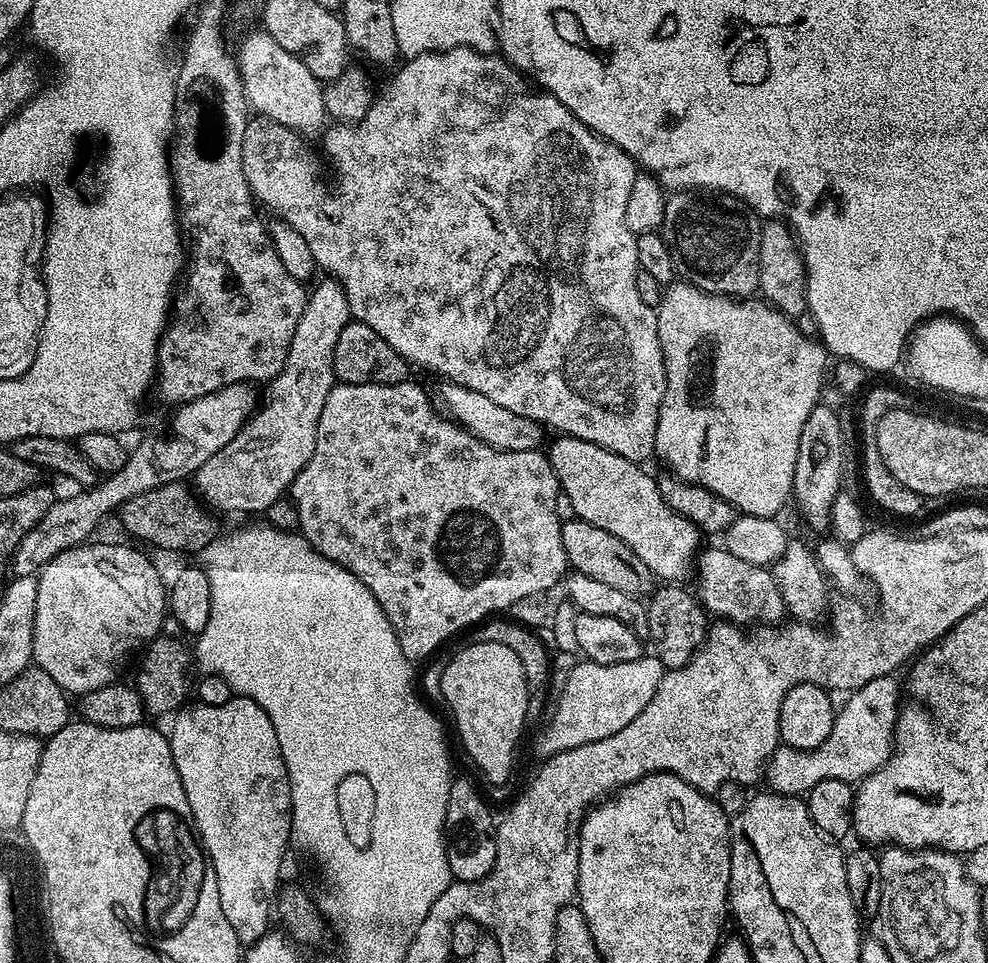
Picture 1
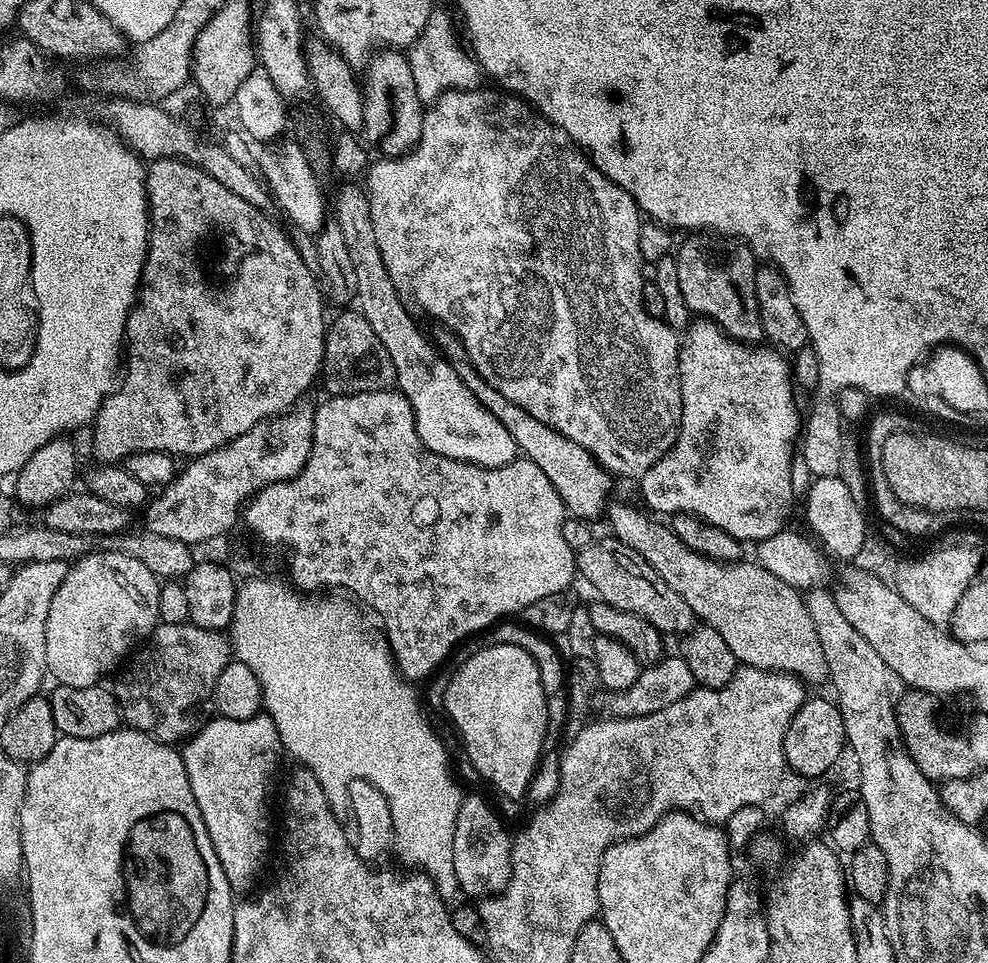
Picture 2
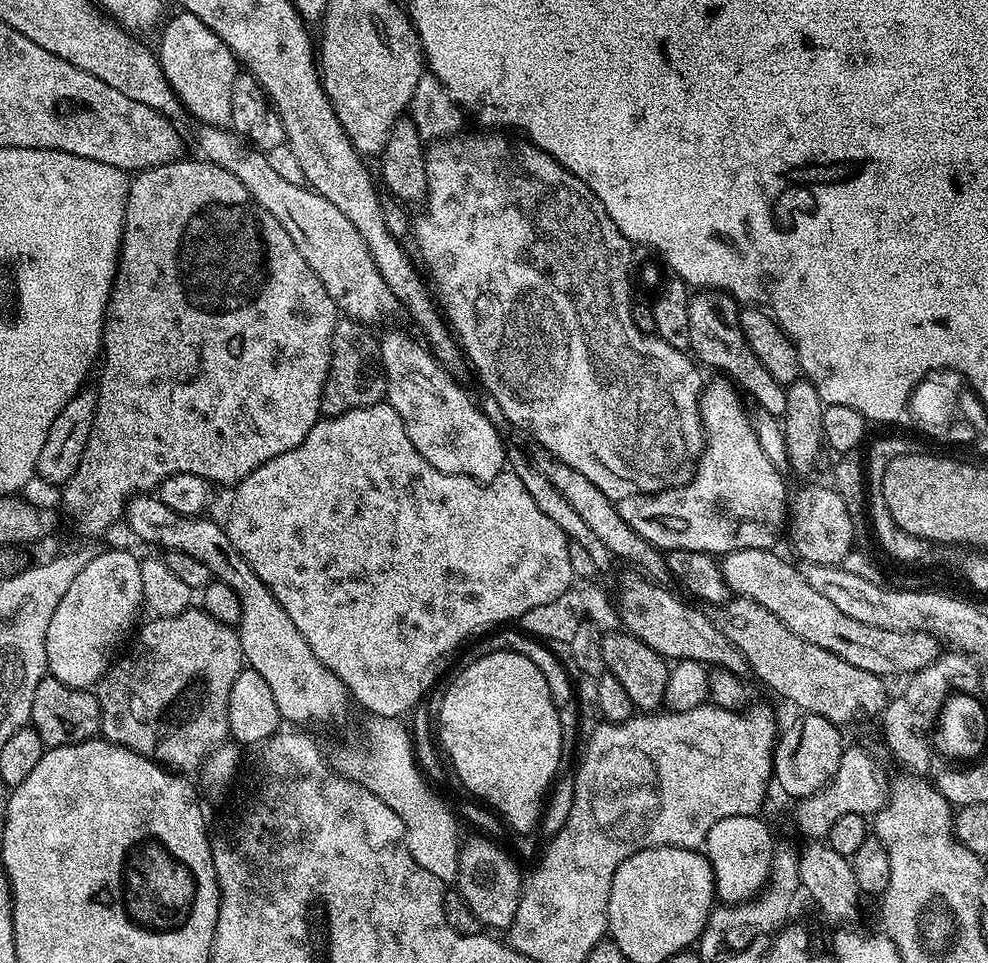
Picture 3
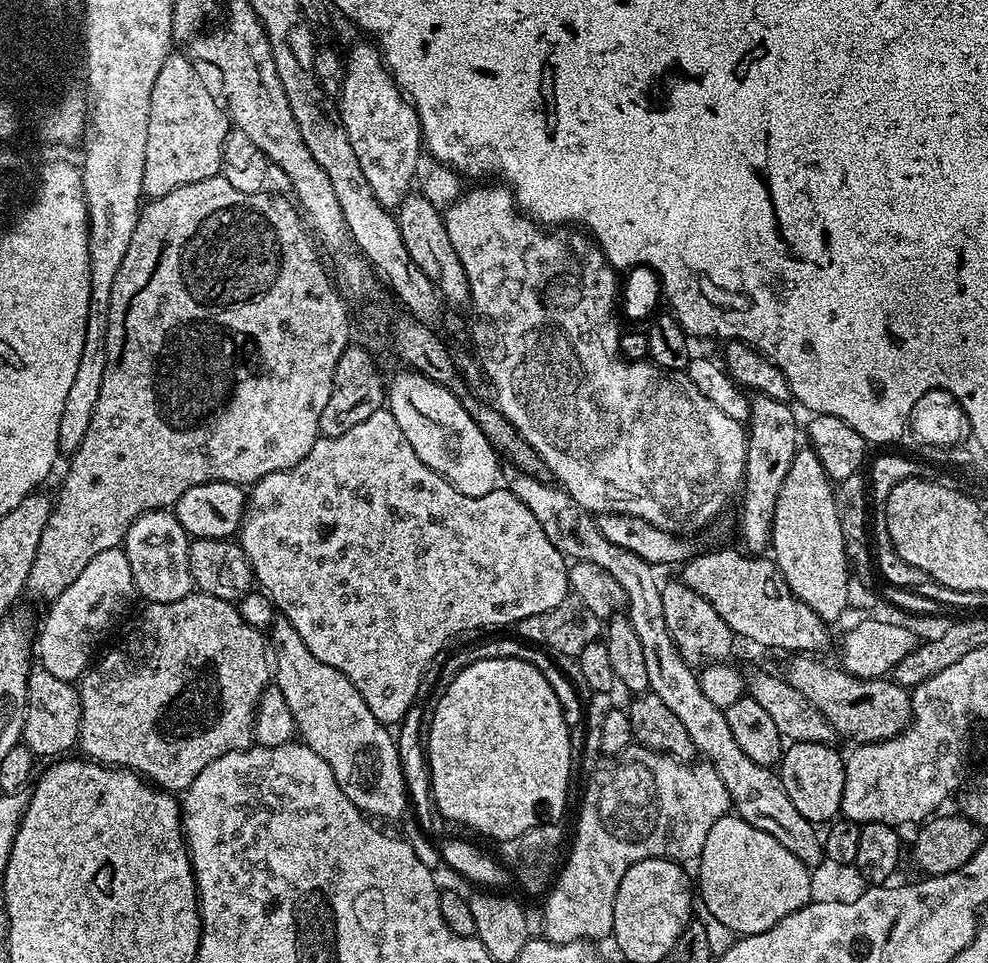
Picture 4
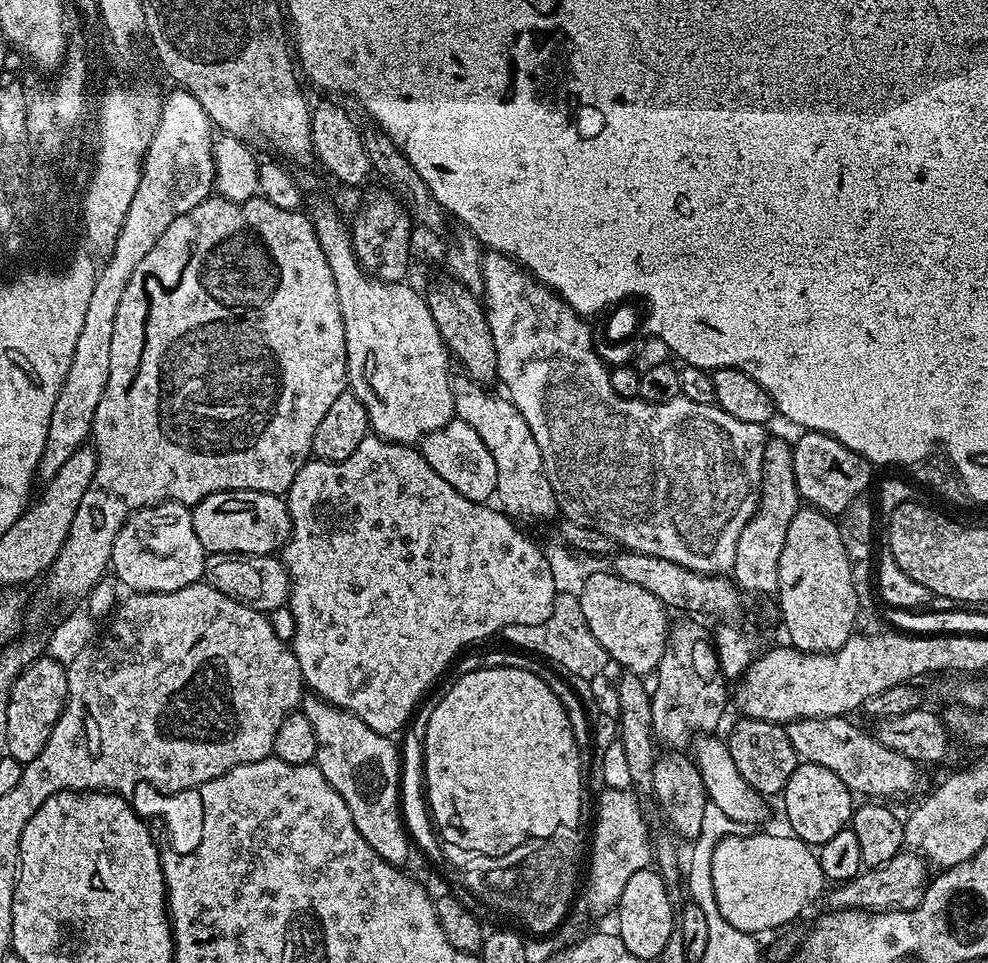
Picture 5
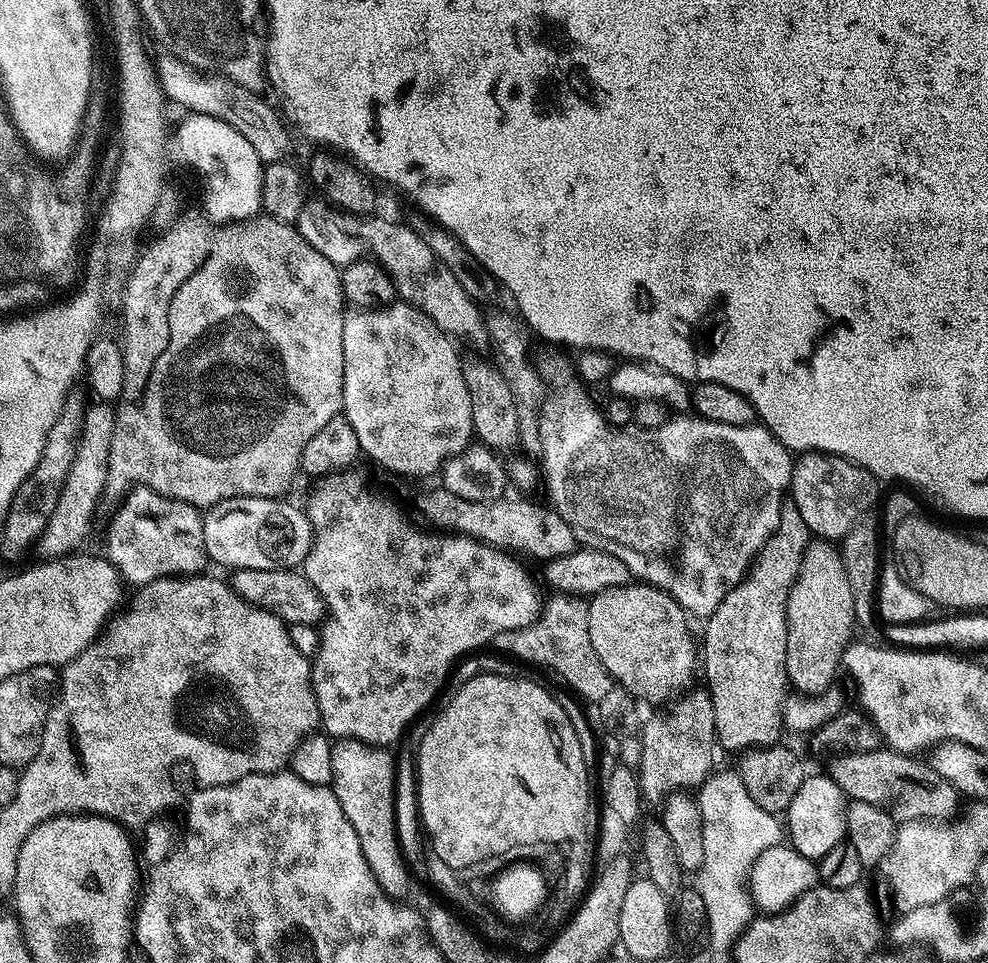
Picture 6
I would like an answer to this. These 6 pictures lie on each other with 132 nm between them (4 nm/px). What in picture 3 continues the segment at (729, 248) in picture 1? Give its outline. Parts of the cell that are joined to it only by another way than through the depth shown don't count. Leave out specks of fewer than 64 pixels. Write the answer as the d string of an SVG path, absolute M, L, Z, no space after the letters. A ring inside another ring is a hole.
M719 290L697 291L689 299L688 305L690 306L690 348L695 359L701 365L709 364L710 367L722 371L719 373L736 384L749 401L752 399L757 409L768 411L777 418L783 417L786 410L785 385L775 380L773 374L766 370L758 360L758 355L754 354L754 350L748 347L744 340L743 331L740 329L741 305L736 303L733 296Z

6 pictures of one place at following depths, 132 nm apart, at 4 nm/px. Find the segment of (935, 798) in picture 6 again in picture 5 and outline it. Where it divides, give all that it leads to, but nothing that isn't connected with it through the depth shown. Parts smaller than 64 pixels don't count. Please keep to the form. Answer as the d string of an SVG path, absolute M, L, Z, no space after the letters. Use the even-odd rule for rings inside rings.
M848 716L806 718L792 721L786 729L790 743L803 763L834 770L852 793L860 795L861 792L864 798L910 795L920 784L921 769L916 761L898 754L898 750L890 750L890 746L882 746L875 734L863 732L850 721Z

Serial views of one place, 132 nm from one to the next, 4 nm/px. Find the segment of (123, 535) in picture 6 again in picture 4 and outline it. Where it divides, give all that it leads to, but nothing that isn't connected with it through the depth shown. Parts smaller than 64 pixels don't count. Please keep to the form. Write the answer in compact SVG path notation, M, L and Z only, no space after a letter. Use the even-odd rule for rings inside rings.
M156 509L144 512L130 526L122 545L130 564L136 592L143 595L147 603L165 604L180 601L193 591L190 578L189 546L190 537L178 522L173 511Z

